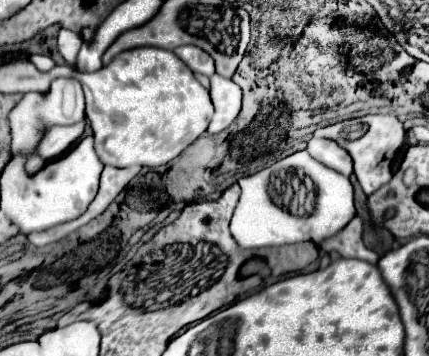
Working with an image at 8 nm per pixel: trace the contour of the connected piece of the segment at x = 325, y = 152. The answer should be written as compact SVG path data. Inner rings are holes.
M312 137L308 141L306 151L316 161L320 161L322 165L326 165L326 167L330 167L330 169L334 169L334 171L338 171L338 173L342 173L346 177L352 175L352 159L350 159L350 155L342 147L338 147L338 143L330 141L330 139Z

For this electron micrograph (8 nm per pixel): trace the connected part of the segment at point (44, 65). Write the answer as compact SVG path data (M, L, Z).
M31 55L29 58L42 72L47 72L55 66L55 62L46 55Z

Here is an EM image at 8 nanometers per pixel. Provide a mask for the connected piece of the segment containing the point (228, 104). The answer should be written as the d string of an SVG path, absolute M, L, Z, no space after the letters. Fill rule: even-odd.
M222 75L210 77L210 97L214 103L214 115L208 127L208 133L220 133L224 131L238 115L240 101L242 101L242 89Z

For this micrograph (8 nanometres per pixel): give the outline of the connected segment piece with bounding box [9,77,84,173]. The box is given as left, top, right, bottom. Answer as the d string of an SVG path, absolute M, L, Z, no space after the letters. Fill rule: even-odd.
M74 77L54 79L47 93L25 94L11 111L9 121L12 156L25 155L27 157L26 171L36 173L46 164L42 158L35 154L36 145L42 138L45 128L53 125L74 125L74 123L84 121L84 91L82 91L82 85Z

